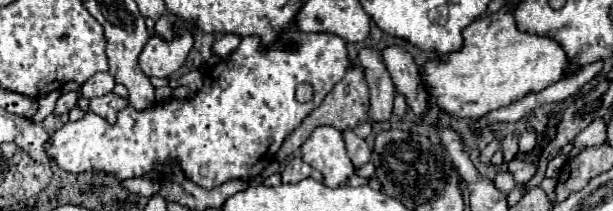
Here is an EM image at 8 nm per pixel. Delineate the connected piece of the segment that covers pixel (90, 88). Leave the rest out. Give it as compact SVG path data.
M98 72L98 74L94 74L92 78L88 78L88 80L82 84L80 92L82 92L84 98L90 100L90 98L104 96L104 94L112 92L114 86L116 86L116 80L114 80L112 74L108 74L108 72Z

